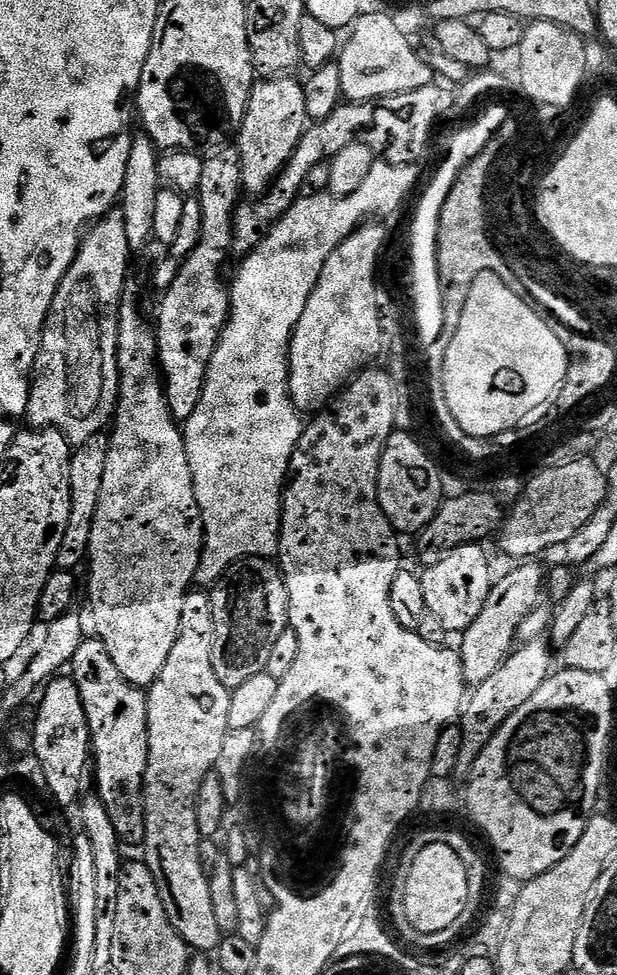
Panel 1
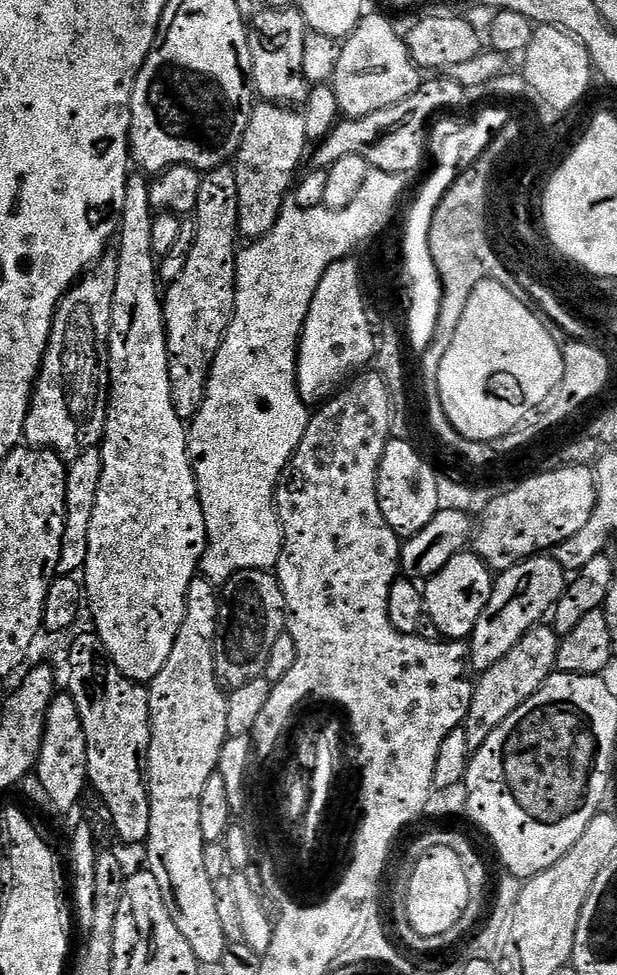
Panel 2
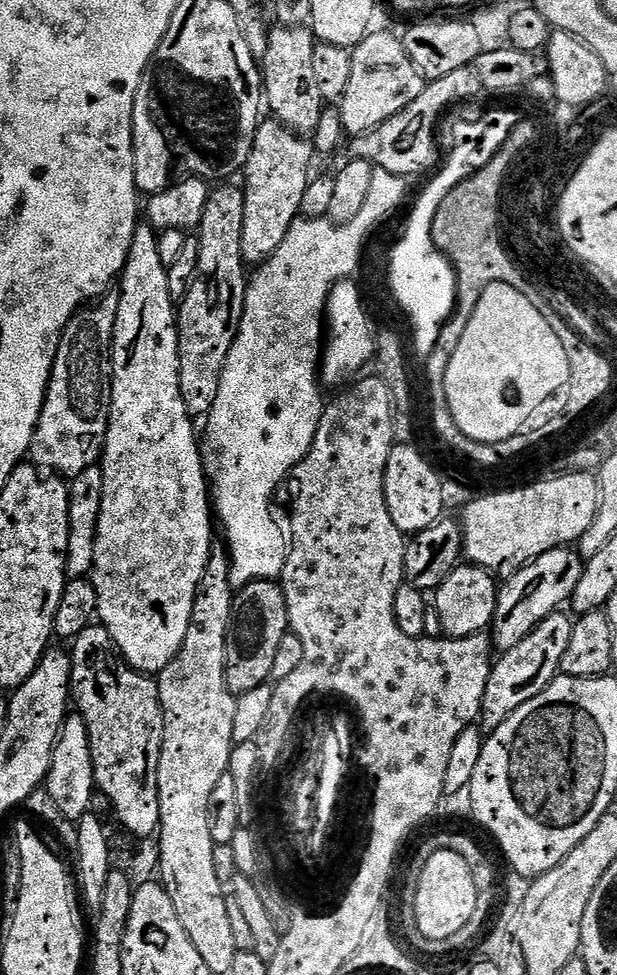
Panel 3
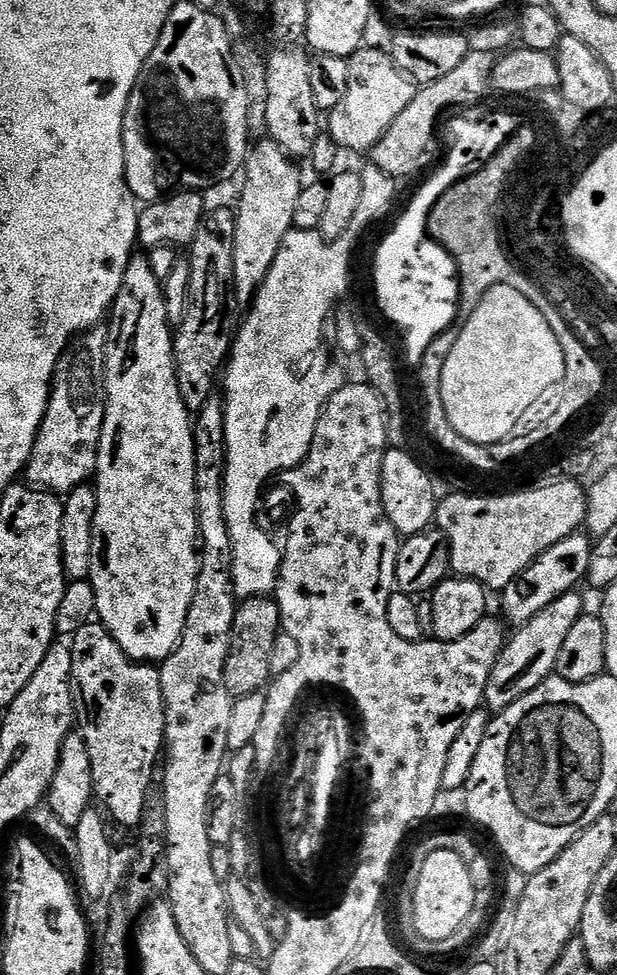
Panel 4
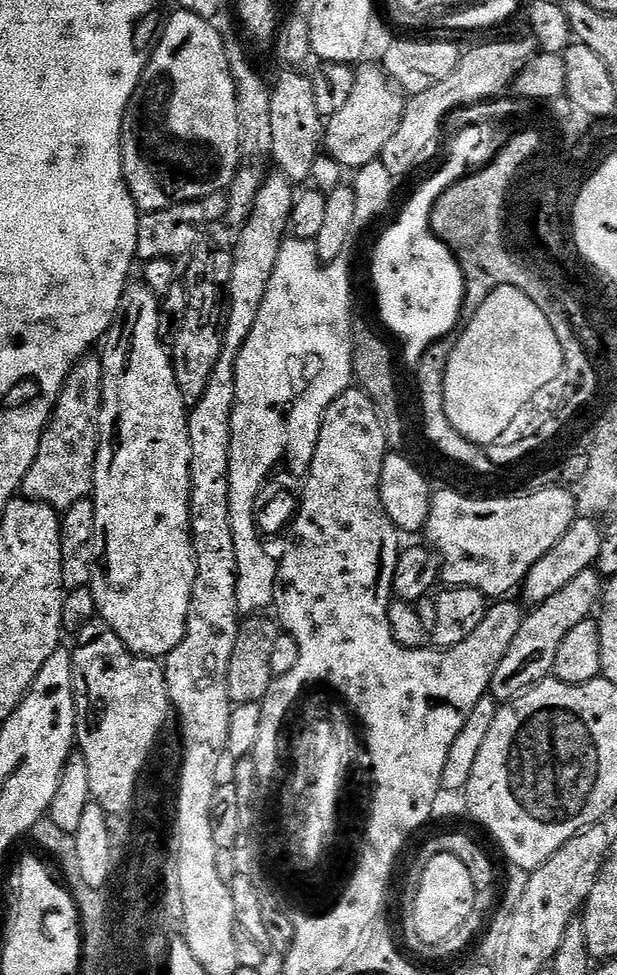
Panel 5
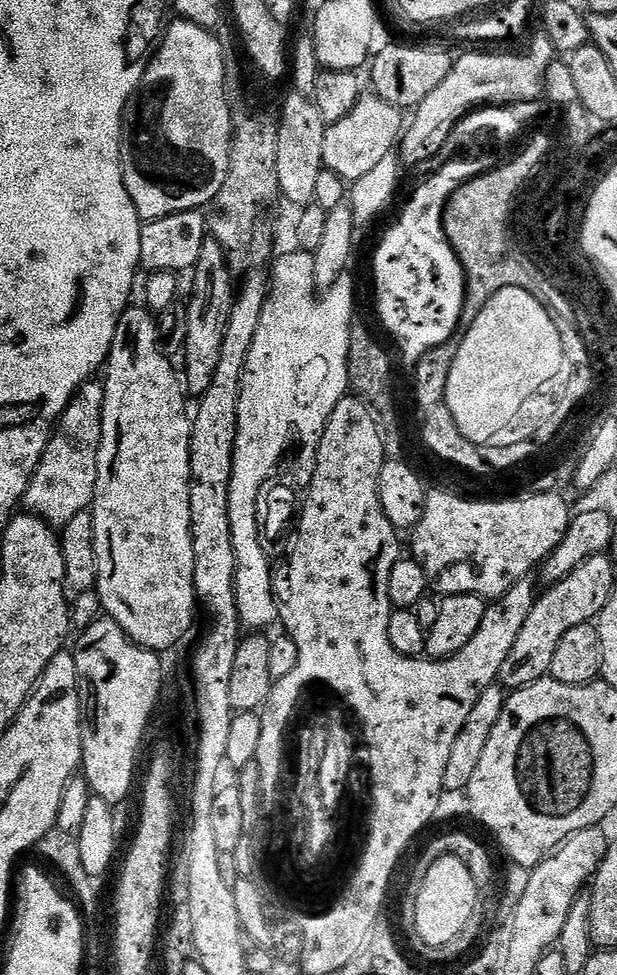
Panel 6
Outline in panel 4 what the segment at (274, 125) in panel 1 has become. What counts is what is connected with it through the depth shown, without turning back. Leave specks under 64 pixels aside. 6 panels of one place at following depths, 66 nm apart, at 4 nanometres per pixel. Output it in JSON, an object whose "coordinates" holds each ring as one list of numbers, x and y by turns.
{"coordinates":[[270,138,261,139,257,144,260,145,249,151,242,169,244,189,240,192,240,205,234,208,234,290,240,306,251,305,266,274,270,274,270,266,274,266,286,234,293,229,294,210,302,189,297,161]]}

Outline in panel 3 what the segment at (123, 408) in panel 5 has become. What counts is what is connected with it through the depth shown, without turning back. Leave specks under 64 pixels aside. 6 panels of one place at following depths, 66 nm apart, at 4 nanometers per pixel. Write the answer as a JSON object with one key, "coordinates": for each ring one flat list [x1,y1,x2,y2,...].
{"coordinates":[[140,222,136,225,136,232,133,234,132,241,130,242,130,254,124,263,124,271,118,277,118,288,120,284,120,292,118,291,118,299,116,305,118,306,118,314,114,322,114,334,112,335,112,351,110,353,110,387,112,390,112,402,108,405,108,433,104,439,104,450,102,453,102,467,104,470,104,489,102,490,102,510,98,514,98,534,94,542,94,562,92,563,92,571,90,579,94,590,96,591,96,610,98,613,99,623,108,631,112,643,117,652,120,653,124,663,130,665,135,672,142,672,145,674,159,674,163,672,169,662,172,661,178,654,178,650,182,646,182,642,186,638,186,630,190,626,190,614,194,610,194,598,198,586,202,582,202,574,206,570,208,560,212,557,212,550,214,541,212,541,212,524,214,528,214,509,210,503,210,481,208,476,205,475,204,457,201,455,201,445,198,443,198,432,192,429,194,424,193,417,189,416,186,406,182,402,182,394,180,393,180,333,176,330,176,321,178,319,178,308,174,303,172,304,172,284,168,281,169,269,162,262,162,257,158,254,158,232,147,222]]}

